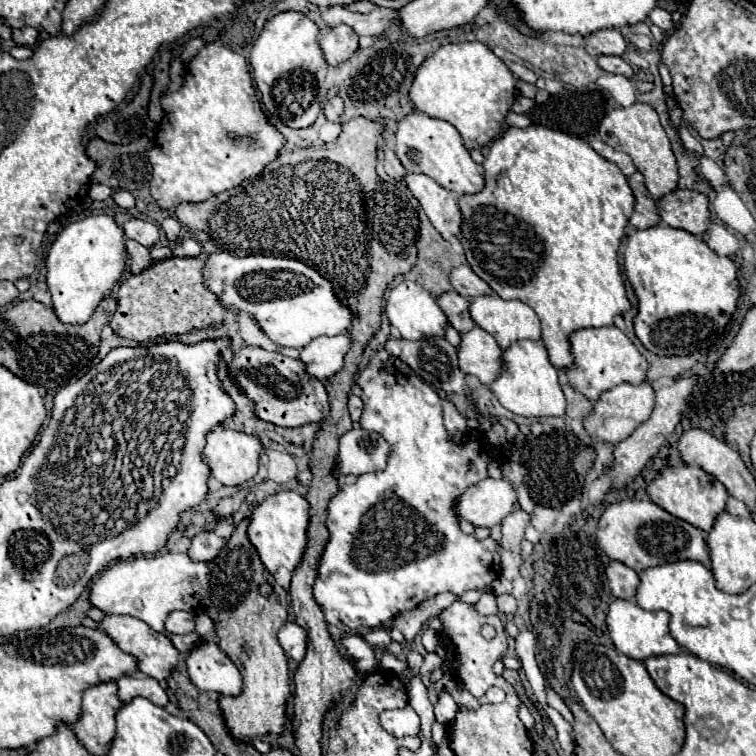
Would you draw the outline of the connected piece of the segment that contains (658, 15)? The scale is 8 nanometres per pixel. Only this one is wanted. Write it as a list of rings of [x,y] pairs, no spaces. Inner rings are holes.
[[[655,8],[655,10],[649,14],[649,20],[651,20],[655,26],[659,26],[661,30],[665,30],[665,32],[673,28],[671,14],[669,14],[669,12],[665,12],[663,8]]]

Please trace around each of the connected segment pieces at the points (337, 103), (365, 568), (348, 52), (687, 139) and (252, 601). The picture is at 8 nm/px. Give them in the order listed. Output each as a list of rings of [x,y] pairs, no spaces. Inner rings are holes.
[[[333,96],[323,104],[323,114],[327,116],[327,120],[337,120],[341,112],[343,112],[343,102],[339,96]]]
[[[379,348],[375,350],[375,354],[371,356],[369,364],[359,372],[357,376],[357,384],[359,388],[363,390],[361,392],[361,400],[363,400],[363,414],[361,414],[361,428],[369,430],[369,432],[377,432],[379,436],[383,436],[387,442],[389,442],[389,458],[387,458],[387,466],[385,470],[381,472],[371,472],[371,474],[363,474],[357,478],[355,484],[345,484],[339,488],[339,492],[331,498],[329,502],[329,508],[327,508],[327,530],[329,530],[329,540],[323,548],[323,554],[319,558],[319,568],[317,568],[317,578],[315,578],[315,584],[313,584],[313,598],[315,602],[321,606],[323,612],[327,610],[335,610],[339,614],[339,620],[343,626],[347,626],[349,630],[357,630],[357,628],[375,628],[387,620],[393,620],[399,612],[405,612],[405,610],[413,610],[415,606],[419,606],[423,600],[439,594],[439,592],[453,592],[453,594],[463,594],[467,590],[475,590],[475,588],[481,588],[481,586],[487,586],[489,582],[493,582],[495,578],[499,578],[501,574],[501,548],[497,542],[493,540],[483,540],[483,542],[477,542],[477,540],[471,540],[471,536],[463,534],[459,530],[459,524],[453,516],[453,498],[459,496],[459,492],[463,492],[469,484],[475,484],[479,480],[485,480],[489,476],[487,468],[493,460],[499,460],[501,456],[501,446],[491,446],[487,440],[483,438],[471,438],[467,436],[463,440],[463,444],[457,444],[453,442],[453,438],[449,436],[449,432],[445,430],[443,426],[443,410],[441,410],[441,398],[439,394],[427,384],[423,382],[419,376],[415,374],[403,374],[399,370],[389,370],[387,368],[387,360],[389,360],[389,352]]]
[[[345,24],[321,32],[319,46],[323,50],[325,62],[331,66],[347,62],[357,52],[357,40],[359,38],[355,36],[355,32],[351,32],[351,28],[347,28]]]
[[[681,124],[681,128],[679,128],[679,136],[681,136],[683,146],[685,146],[689,152],[693,152],[697,160],[701,160],[701,156],[703,156],[703,146],[701,146],[693,136],[691,136],[691,132],[687,130],[685,124]]]
[[[249,518],[237,526],[235,534],[225,544],[225,550],[209,564],[211,604],[205,608],[207,616],[215,622],[219,648],[243,676],[241,694],[219,696],[225,728],[237,742],[253,742],[259,736],[283,734],[287,724],[287,700],[291,698],[287,656],[277,640],[279,628],[287,622],[287,592],[275,584],[273,576],[263,568],[255,548],[251,548],[251,542],[247,540],[247,520]]]

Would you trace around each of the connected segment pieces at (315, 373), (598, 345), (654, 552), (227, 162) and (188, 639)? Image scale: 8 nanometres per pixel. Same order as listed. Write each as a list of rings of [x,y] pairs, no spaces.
[[[347,334],[319,336],[299,352],[299,360],[305,364],[305,372],[309,376],[327,380],[343,366],[343,356],[347,354],[349,346],[351,340]]]
[[[603,326],[603,328],[581,328],[571,332],[571,354],[573,354],[573,366],[565,368],[565,376],[573,390],[583,394],[587,400],[597,402],[599,396],[613,388],[615,384],[629,382],[639,384],[645,380],[647,360],[639,354],[639,350],[633,346],[633,342],[615,326]]]
[[[629,498],[609,504],[597,522],[597,544],[607,558],[619,560],[635,572],[677,560],[697,560],[707,564],[705,532],[671,516],[651,500]]]
[[[207,44],[195,58],[187,62],[187,76],[183,86],[171,96],[161,98],[165,116],[157,130],[155,146],[147,152],[151,162],[151,194],[161,208],[171,208],[181,202],[203,202],[209,196],[215,196],[223,190],[239,186],[243,180],[257,176],[271,160],[277,158],[277,152],[285,144],[283,136],[269,126],[253,80],[249,76],[249,66],[245,58],[225,46]]]
[[[195,632],[191,634],[183,634],[183,636],[177,636],[177,634],[167,634],[167,638],[171,640],[171,644],[179,650],[179,652],[189,652],[197,642],[199,642],[199,636]]]

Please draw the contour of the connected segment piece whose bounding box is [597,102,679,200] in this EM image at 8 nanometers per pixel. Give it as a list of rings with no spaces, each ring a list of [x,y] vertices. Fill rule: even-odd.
[[[633,104],[629,108],[617,108],[611,114],[607,114],[599,126],[599,138],[613,146],[615,150],[627,152],[633,158],[635,168],[645,176],[645,186],[651,192],[651,196],[655,200],[659,200],[661,196],[673,192],[677,188],[677,162],[675,156],[671,152],[667,134],[663,130],[663,126],[659,124],[657,112],[649,106],[649,104]]]

